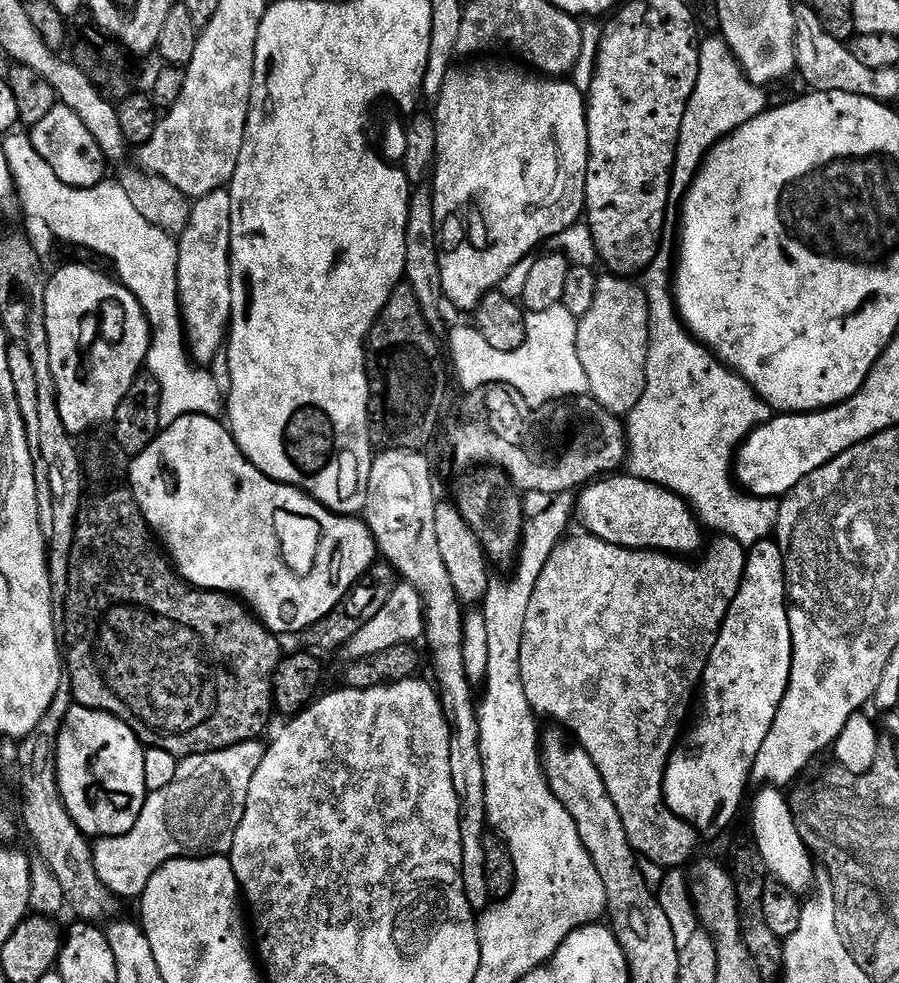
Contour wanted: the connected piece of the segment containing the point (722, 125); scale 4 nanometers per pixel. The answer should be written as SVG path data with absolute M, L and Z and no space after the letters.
M723 38L699 41L700 61L698 62L698 82L688 99L686 114L682 118L680 137L676 143L676 157L672 167L672 185L669 201L680 202L692 180L700 171L705 156L720 140L725 140L738 126L750 122L758 114L769 107L770 101L763 87L748 80L748 76L740 68L740 63L729 50Z

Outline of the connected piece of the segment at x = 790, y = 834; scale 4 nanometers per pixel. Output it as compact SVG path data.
M764 786L759 790L761 792L752 800L752 836L756 839L753 840L754 847L758 850L758 854L762 854L767 875L782 882L782 886L786 886L794 893L807 893L814 884L814 871L812 872L814 858L802 842L798 826L794 826L789 797L783 796L780 793L783 791L776 786Z

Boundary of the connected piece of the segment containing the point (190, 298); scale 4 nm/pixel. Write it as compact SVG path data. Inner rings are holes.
M227 190L219 192L211 192L205 196L199 197L192 204L192 213L188 219L188 224L183 232L178 236L178 298L180 299L180 319L184 322L184 335L188 345L189 353L197 365L208 366L208 363L215 358L216 355L221 355L222 349L225 347L230 325L232 322L232 251L230 250L230 194Z

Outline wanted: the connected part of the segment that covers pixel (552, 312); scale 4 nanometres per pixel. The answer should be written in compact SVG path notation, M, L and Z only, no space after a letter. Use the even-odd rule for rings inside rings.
M562 303L550 306L545 312L528 312L524 317L526 322L526 338L522 346L513 352L494 350L486 338L480 336L475 327L456 328L448 340L448 348L452 351L450 364L456 367L456 380L465 390L482 388L485 384L504 384L513 388L517 394L533 406L543 406L553 402L564 402L573 396L583 396L588 392L586 370L582 370L582 358L578 358L578 318L566 310Z

